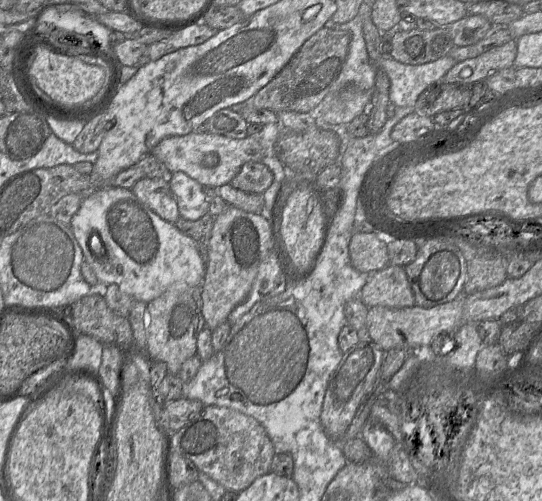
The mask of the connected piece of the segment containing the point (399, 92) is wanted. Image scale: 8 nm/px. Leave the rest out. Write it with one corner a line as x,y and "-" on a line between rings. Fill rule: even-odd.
383,56
380,69
390,79
391,104
395,107
414,107
419,95
440,81
456,63
453,58
445,56
427,64
406,65

